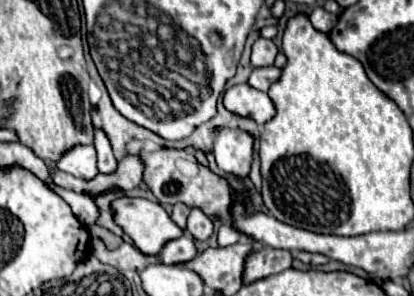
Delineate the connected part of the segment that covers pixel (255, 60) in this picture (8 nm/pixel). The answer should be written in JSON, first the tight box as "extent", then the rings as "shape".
{"extent":[251,37,279,67],"shape":[[[259,37],[259,39],[255,41],[255,45],[253,45],[251,63],[253,63],[253,67],[267,67],[267,65],[273,65],[277,53],[279,53],[279,49],[277,49],[277,45],[275,45],[271,39]]]}

